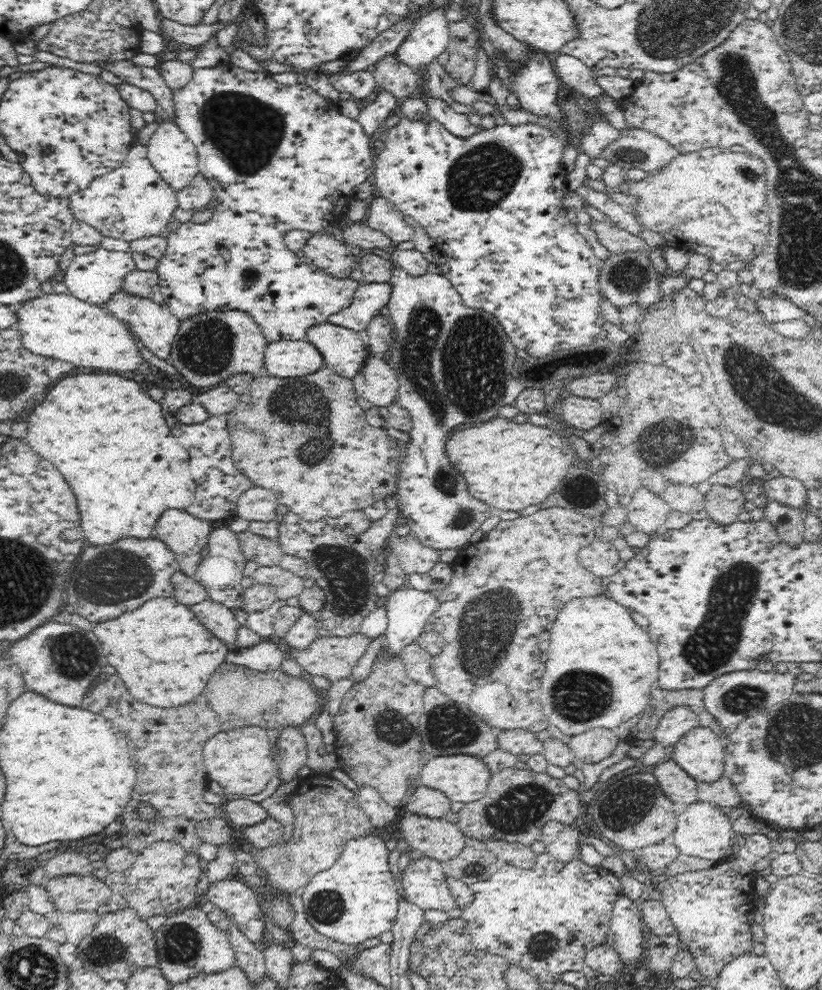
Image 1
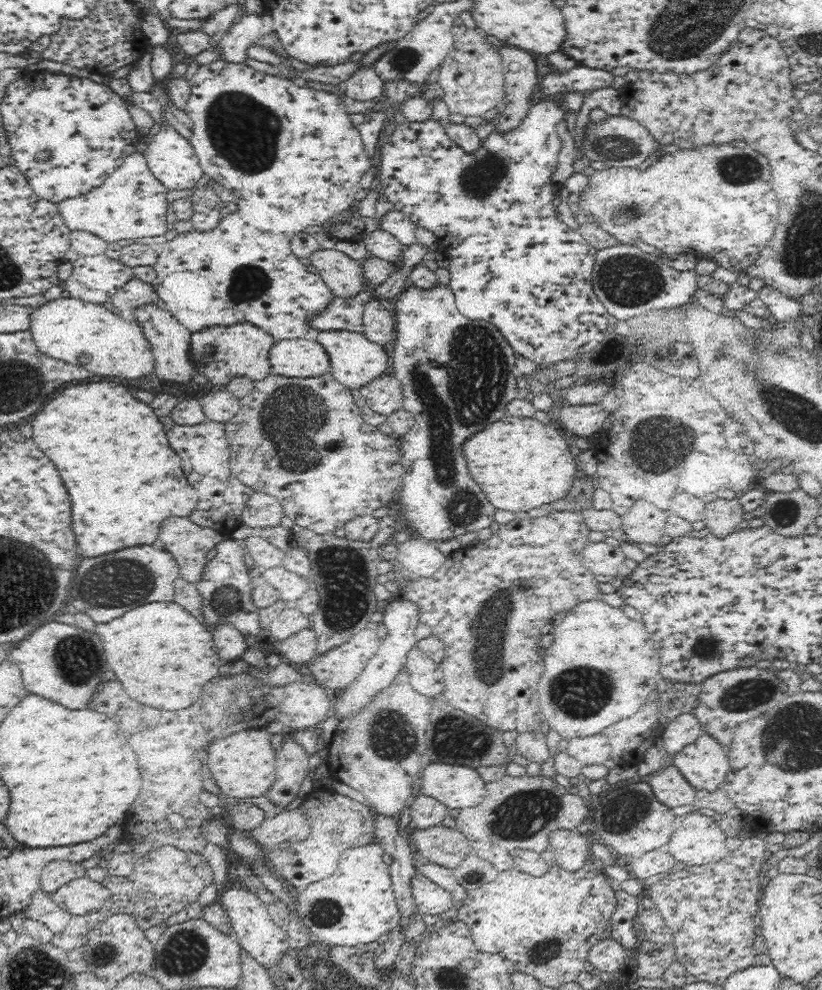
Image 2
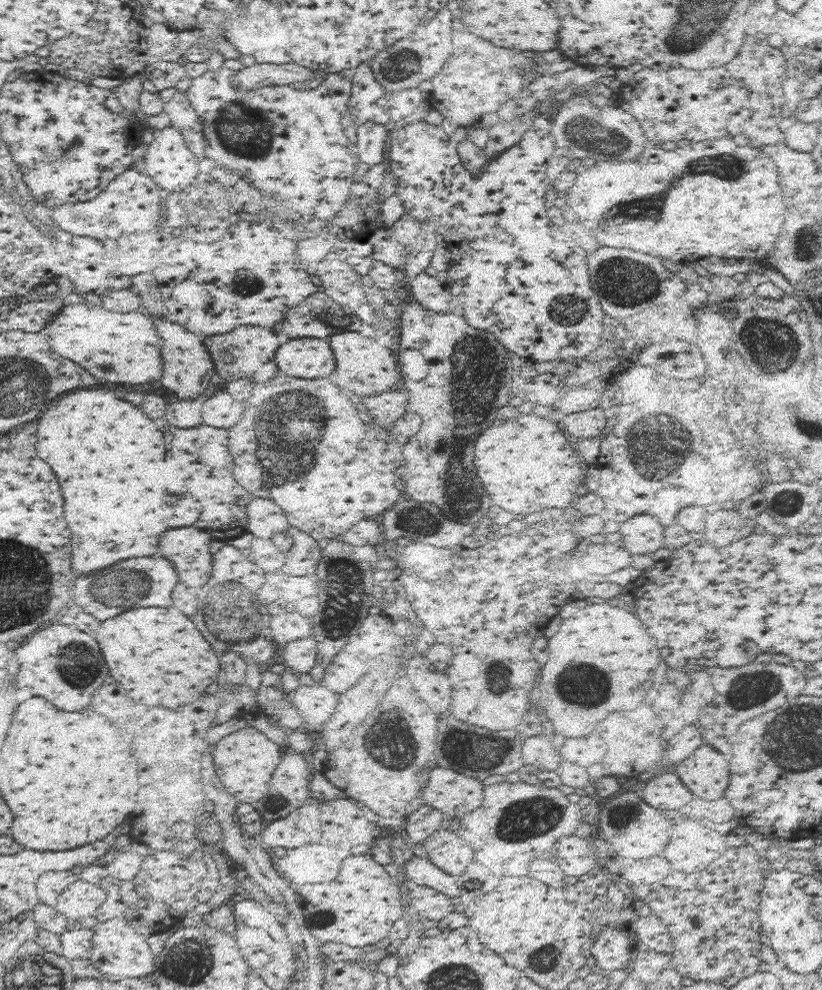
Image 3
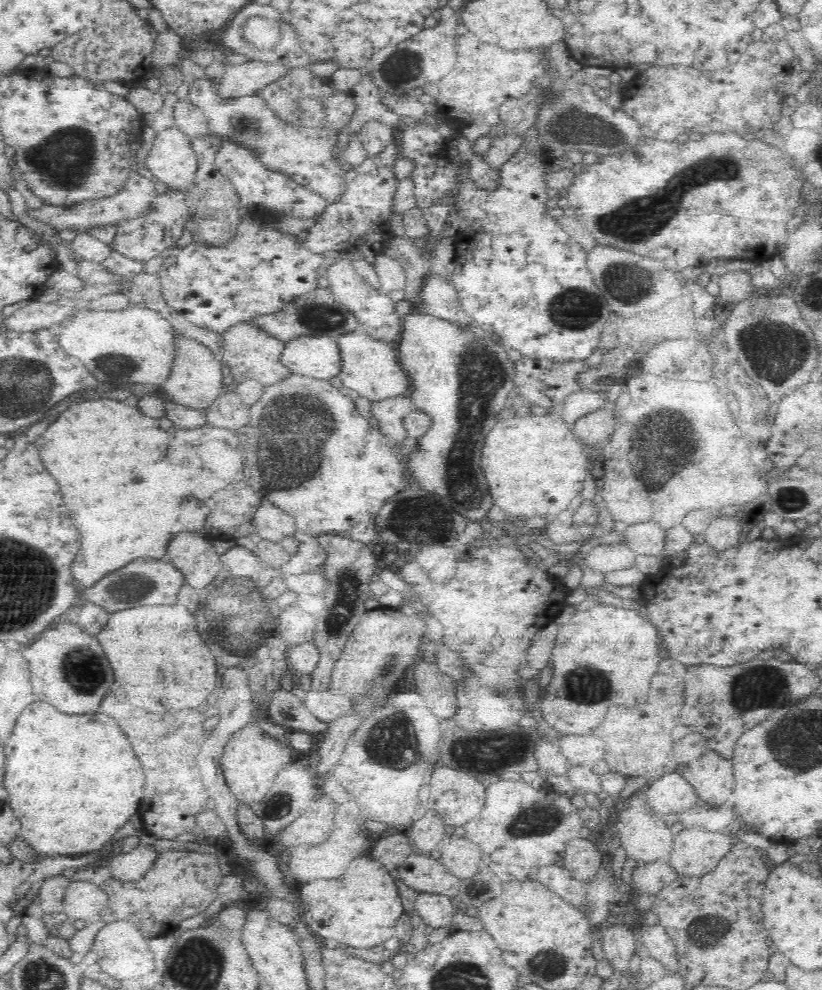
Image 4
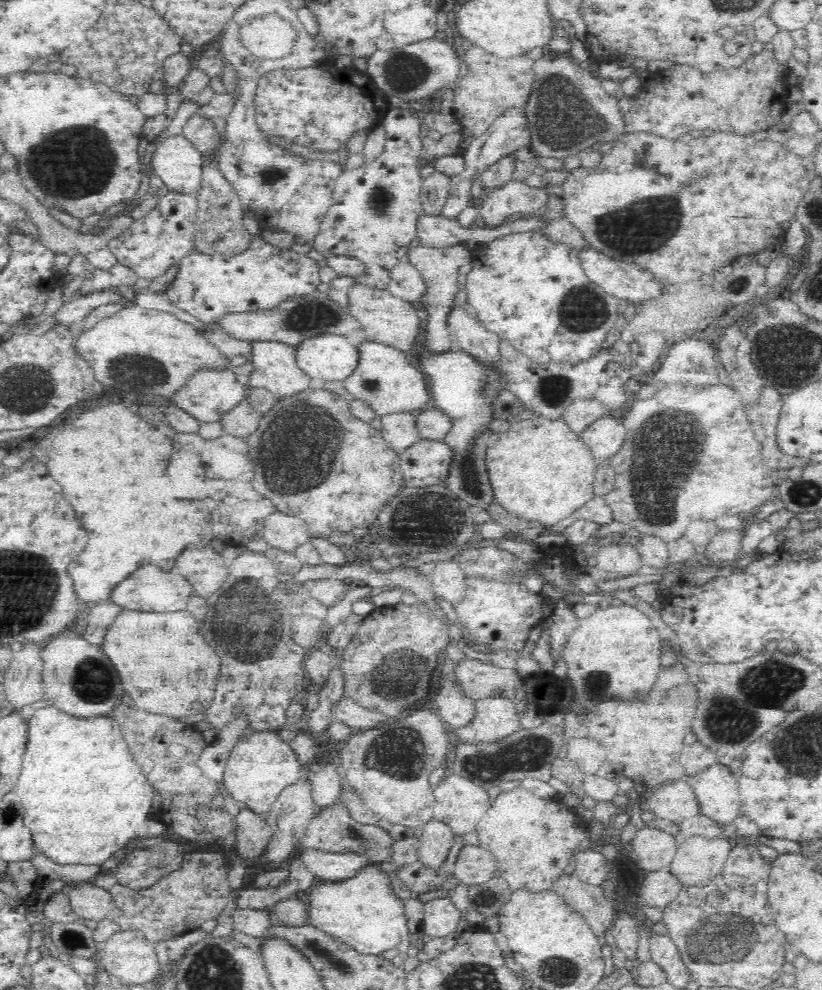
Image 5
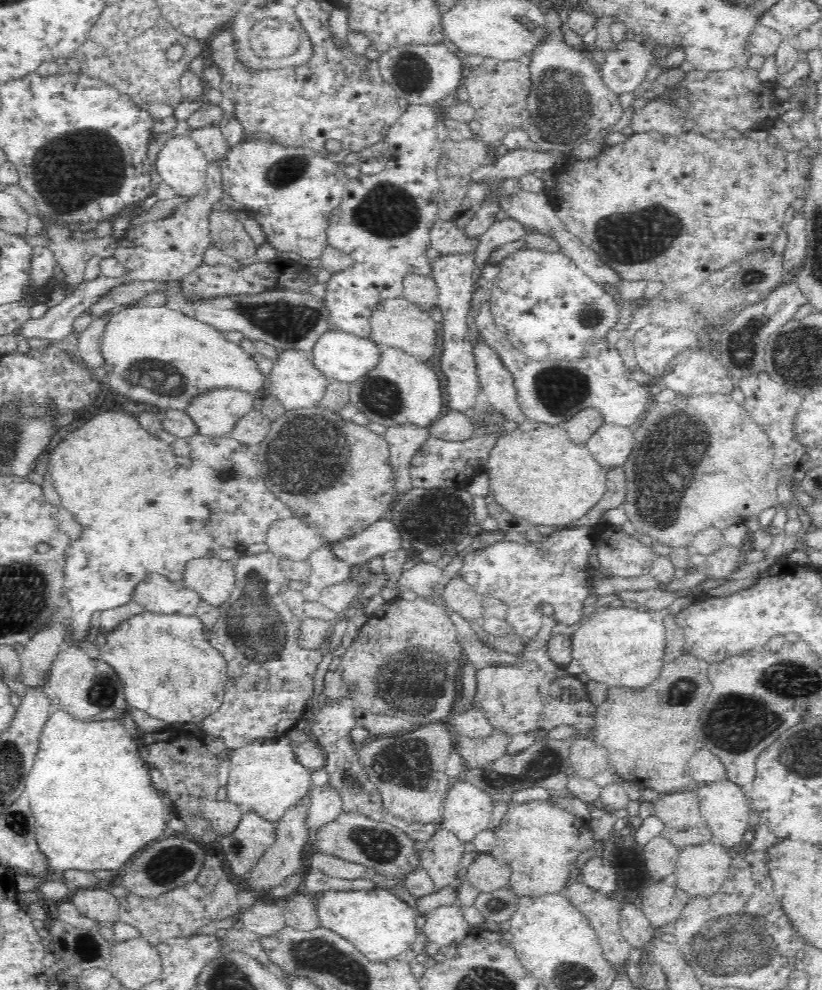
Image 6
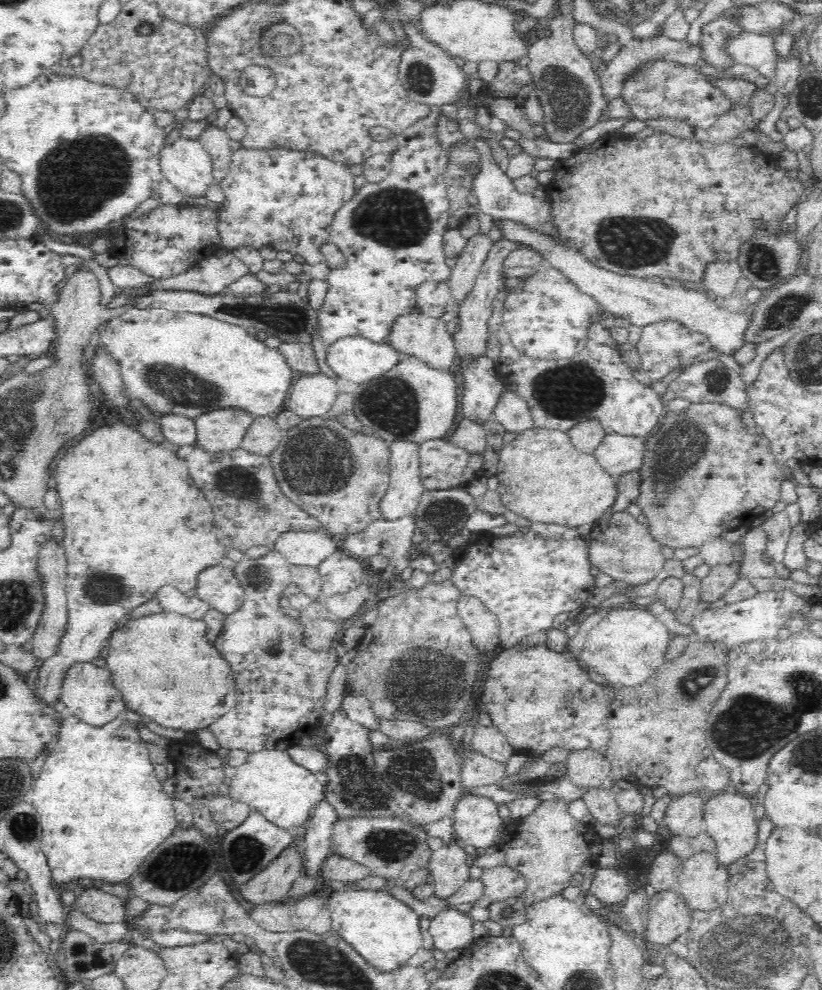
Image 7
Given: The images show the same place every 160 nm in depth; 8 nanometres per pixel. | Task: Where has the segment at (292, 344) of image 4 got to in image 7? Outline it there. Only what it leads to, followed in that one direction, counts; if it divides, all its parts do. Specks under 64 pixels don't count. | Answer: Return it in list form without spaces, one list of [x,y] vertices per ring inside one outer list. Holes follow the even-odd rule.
[[[346,336],[327,345],[326,364],[340,379],[348,376],[366,383],[398,364],[400,355],[386,342],[376,344],[360,336]]]

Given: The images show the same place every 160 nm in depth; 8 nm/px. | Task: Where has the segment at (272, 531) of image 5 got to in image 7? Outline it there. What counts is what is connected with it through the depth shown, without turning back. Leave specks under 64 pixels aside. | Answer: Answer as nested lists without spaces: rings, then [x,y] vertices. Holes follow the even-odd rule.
[[[287,530],[281,532],[274,541],[274,548],[290,562],[297,564],[301,569],[317,567],[321,560],[330,556],[334,551],[340,550],[339,540],[327,534],[324,530]]]

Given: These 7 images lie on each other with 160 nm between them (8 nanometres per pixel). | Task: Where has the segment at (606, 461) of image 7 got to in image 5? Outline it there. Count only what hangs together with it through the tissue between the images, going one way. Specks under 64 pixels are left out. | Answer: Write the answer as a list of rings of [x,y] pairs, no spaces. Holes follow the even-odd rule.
[[[606,414],[591,422],[580,434],[582,442],[592,450],[594,458],[612,456],[624,442],[629,429],[626,420],[620,416]]]

